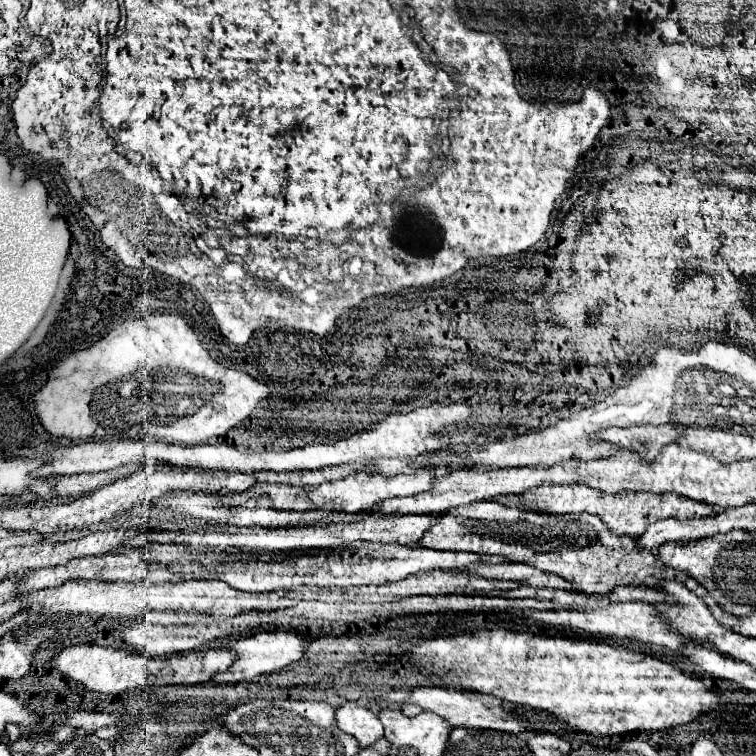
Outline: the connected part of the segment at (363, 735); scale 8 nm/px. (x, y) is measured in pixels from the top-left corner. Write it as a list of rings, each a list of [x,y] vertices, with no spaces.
[[[349,701],[337,709],[337,725],[341,731],[353,735],[361,747],[369,747],[383,737],[383,725],[379,717],[355,701]]]

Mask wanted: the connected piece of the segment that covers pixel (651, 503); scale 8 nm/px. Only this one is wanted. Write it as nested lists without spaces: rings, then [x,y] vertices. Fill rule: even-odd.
[[[539,485],[535,489],[531,489],[529,493],[521,493],[519,503],[527,509],[537,509],[543,513],[553,513],[553,515],[561,515],[561,513],[593,513],[593,515],[601,515],[601,521],[617,535],[631,535],[631,537],[639,537],[649,523],[659,521],[659,519],[669,519],[669,517],[677,517],[677,519],[693,519],[693,517],[705,517],[705,515],[713,515],[711,507],[705,503],[697,503],[691,501],[687,497],[681,497],[677,493],[663,493],[663,495],[655,495],[655,493],[633,493],[633,491],[625,491],[625,493],[603,493],[597,489],[591,489],[587,485]]]

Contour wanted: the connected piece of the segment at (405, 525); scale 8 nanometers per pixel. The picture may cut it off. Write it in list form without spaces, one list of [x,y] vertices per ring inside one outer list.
[[[389,515],[383,519],[367,519],[365,527],[369,527],[369,531],[365,533],[365,539],[413,545],[431,527],[431,523],[433,523],[431,515]]]

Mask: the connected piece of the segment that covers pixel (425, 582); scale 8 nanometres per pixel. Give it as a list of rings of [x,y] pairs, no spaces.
[[[427,571],[405,577],[403,581],[385,585],[389,593],[395,593],[395,599],[403,599],[409,595],[441,595],[441,593],[459,593],[459,595],[475,595],[489,593],[493,589],[513,589],[519,583],[501,583],[489,581],[473,575],[457,575],[447,571]]]

